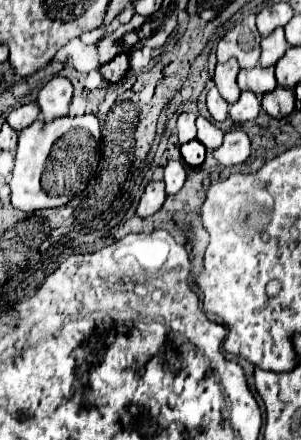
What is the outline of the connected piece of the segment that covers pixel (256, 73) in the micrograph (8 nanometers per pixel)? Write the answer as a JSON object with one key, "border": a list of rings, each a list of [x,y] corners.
{"border":[[[253,67],[253,69],[241,69],[237,83],[241,87],[241,91],[251,91],[257,97],[263,97],[267,91],[277,87],[275,81],[275,71],[273,67]]]}

